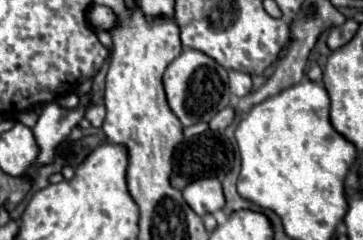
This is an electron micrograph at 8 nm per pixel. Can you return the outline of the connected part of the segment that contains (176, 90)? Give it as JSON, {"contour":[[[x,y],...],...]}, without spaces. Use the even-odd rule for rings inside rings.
{"contour":[[[198,50],[182,52],[164,72],[164,90],[170,110],[182,122],[182,126],[192,126],[198,122],[210,122],[220,110],[230,106],[228,72],[210,56]]]}

